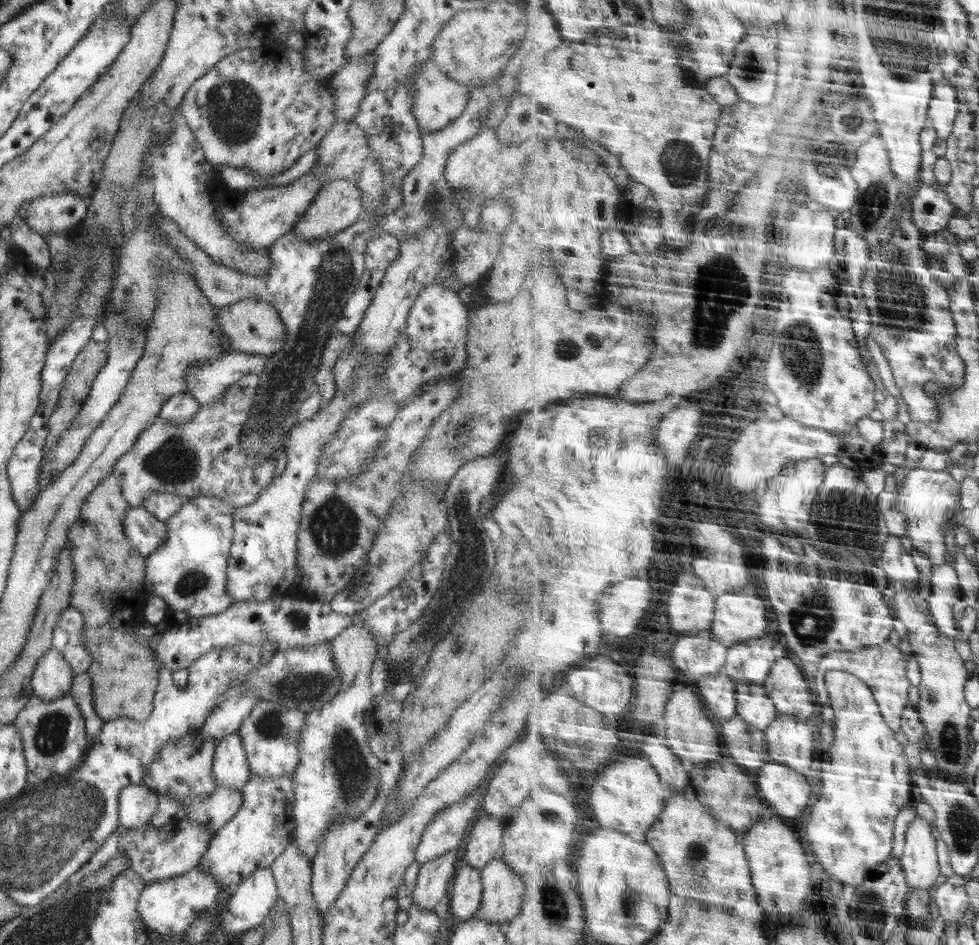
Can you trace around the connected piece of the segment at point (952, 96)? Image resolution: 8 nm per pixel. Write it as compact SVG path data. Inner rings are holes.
M950 80L940 82L940 88L936 87L935 98L931 102L931 110L929 111L929 118L932 118L931 122L939 134L936 148L933 151L938 157L944 158L949 150L950 135L955 129L961 111L959 94L952 84L954 82L950 82Z

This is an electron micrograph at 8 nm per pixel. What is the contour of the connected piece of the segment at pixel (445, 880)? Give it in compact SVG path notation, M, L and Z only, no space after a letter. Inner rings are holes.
M456 850L422 864L418 871L416 886L412 893L413 905L423 910L433 908L446 896L448 884L455 870L462 863L456 858Z

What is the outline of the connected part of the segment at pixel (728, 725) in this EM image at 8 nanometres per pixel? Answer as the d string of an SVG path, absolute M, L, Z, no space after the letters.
M739 714L722 723L725 748L736 763L746 770L762 770L773 760L767 734L752 726Z

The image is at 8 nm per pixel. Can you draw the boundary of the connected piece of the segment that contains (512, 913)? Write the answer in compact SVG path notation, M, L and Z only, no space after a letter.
M503 858L489 860L479 871L482 883L479 917L504 927L520 912L525 884Z

